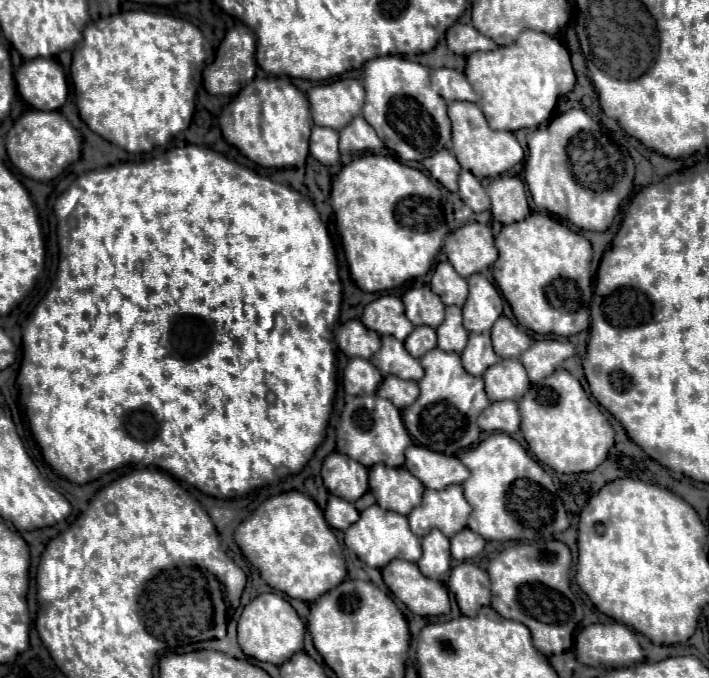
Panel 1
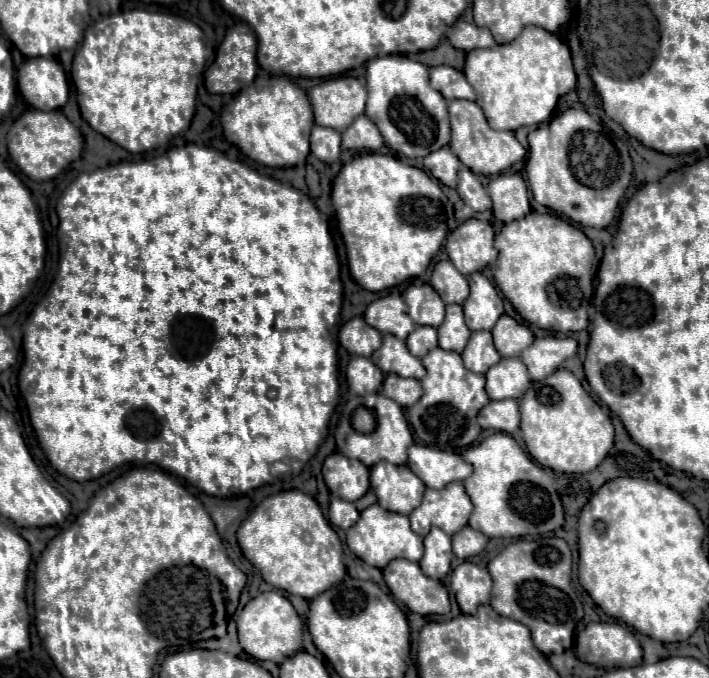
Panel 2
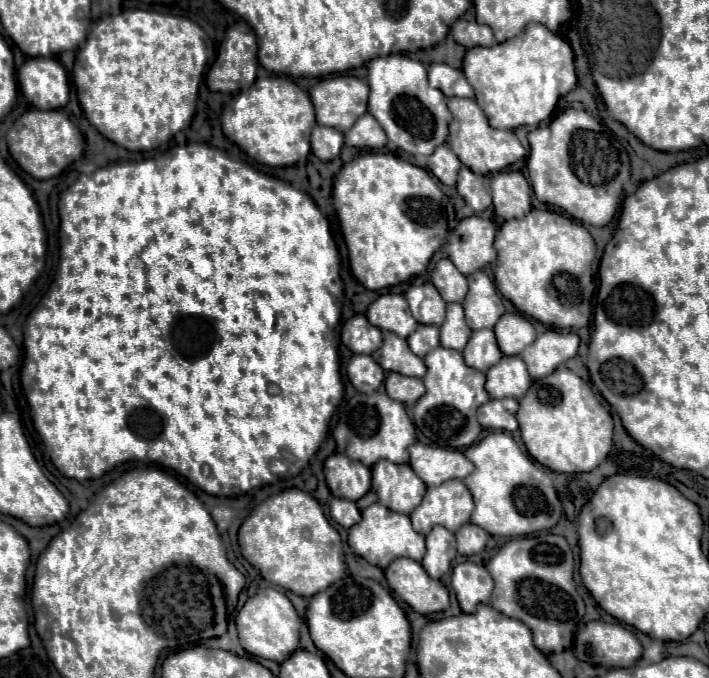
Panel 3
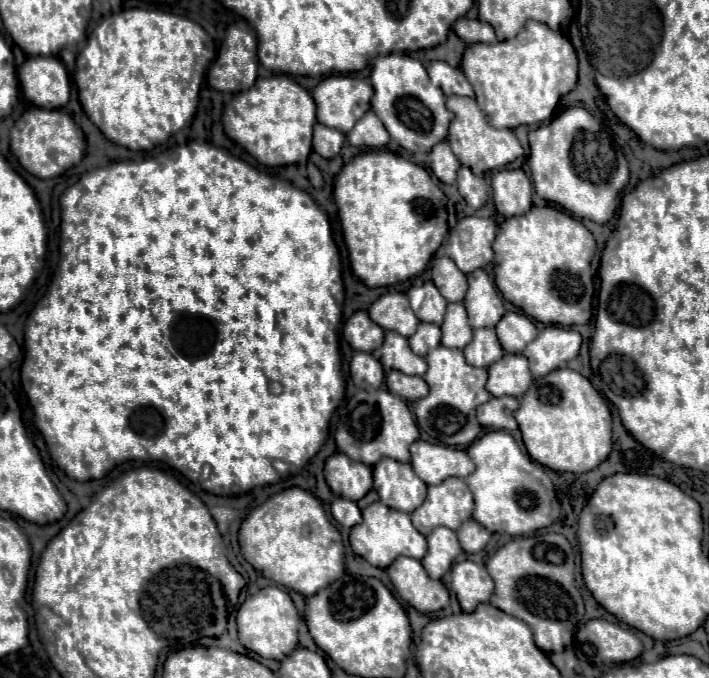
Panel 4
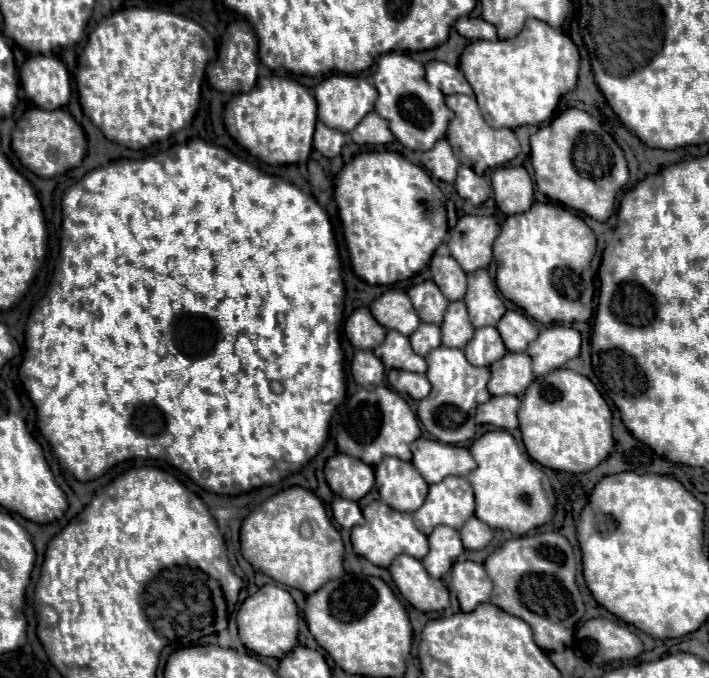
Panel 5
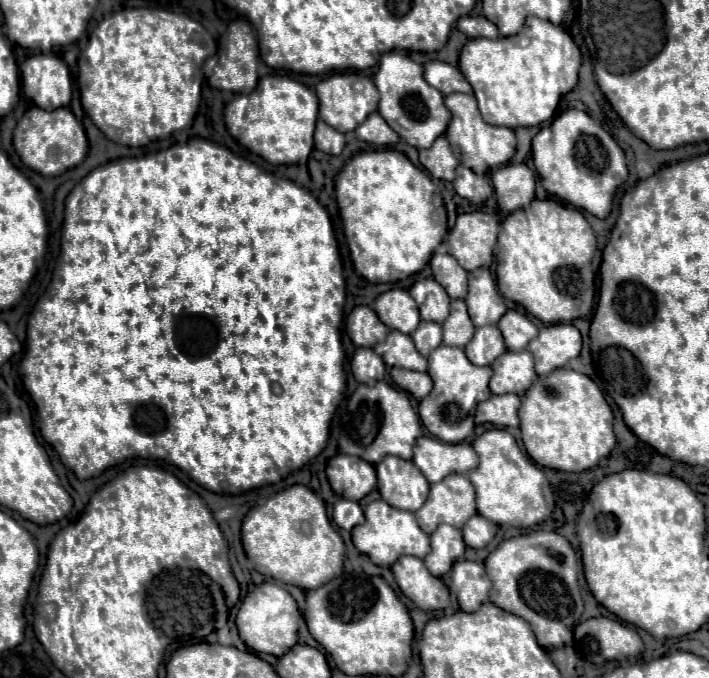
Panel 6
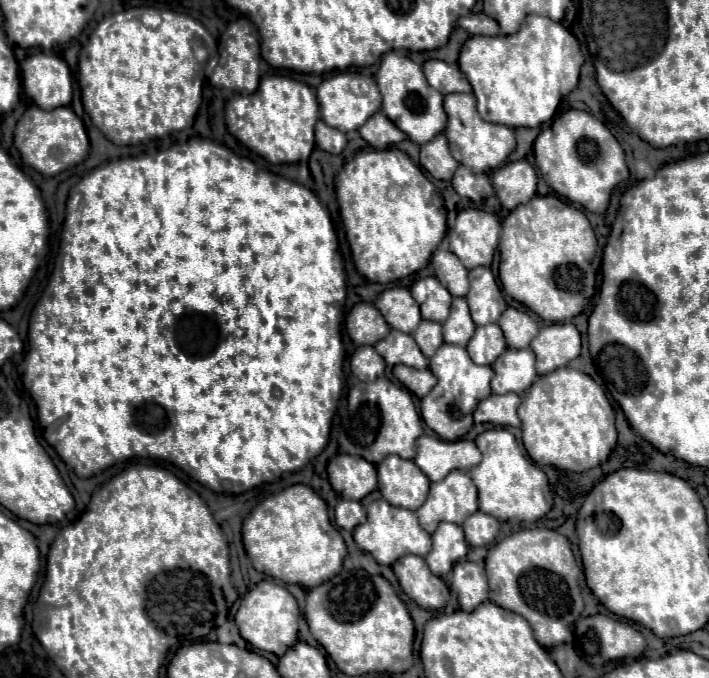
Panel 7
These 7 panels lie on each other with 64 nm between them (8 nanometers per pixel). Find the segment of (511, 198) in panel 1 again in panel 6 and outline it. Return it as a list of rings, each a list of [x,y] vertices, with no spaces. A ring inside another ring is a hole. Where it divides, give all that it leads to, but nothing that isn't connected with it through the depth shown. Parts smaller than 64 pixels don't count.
[[[508,164],[492,174],[492,186],[500,210],[514,212],[534,200],[534,172],[526,164]]]

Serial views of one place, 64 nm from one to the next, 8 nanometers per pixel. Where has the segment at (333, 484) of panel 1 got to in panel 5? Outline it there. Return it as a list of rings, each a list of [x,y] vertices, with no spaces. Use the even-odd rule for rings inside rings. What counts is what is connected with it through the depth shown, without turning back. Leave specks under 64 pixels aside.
[[[342,452],[328,458],[324,474],[334,494],[356,502],[366,496],[374,486],[372,466]]]

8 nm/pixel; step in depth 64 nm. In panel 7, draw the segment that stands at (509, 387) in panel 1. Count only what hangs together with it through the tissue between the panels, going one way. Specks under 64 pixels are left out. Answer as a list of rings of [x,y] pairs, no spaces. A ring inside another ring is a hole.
[[[530,348],[524,350],[506,350],[502,356],[496,358],[492,364],[494,378],[492,378],[492,392],[494,394],[524,394],[536,378],[534,356]]]

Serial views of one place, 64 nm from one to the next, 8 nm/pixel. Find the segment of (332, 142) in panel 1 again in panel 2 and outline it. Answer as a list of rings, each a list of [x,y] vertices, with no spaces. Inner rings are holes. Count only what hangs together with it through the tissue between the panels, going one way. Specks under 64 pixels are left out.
[[[314,126],[310,136],[310,152],[326,164],[336,162],[340,158],[340,132],[334,128]]]

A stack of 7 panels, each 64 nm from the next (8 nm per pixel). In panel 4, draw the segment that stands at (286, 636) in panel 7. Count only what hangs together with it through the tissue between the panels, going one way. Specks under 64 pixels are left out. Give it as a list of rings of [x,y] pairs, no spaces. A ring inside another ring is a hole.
[[[276,586],[262,588],[258,594],[250,596],[240,606],[236,622],[238,622],[238,636],[242,646],[250,652],[256,652],[262,658],[284,660],[298,646],[298,622],[300,622],[298,610],[292,604],[288,592]]]

